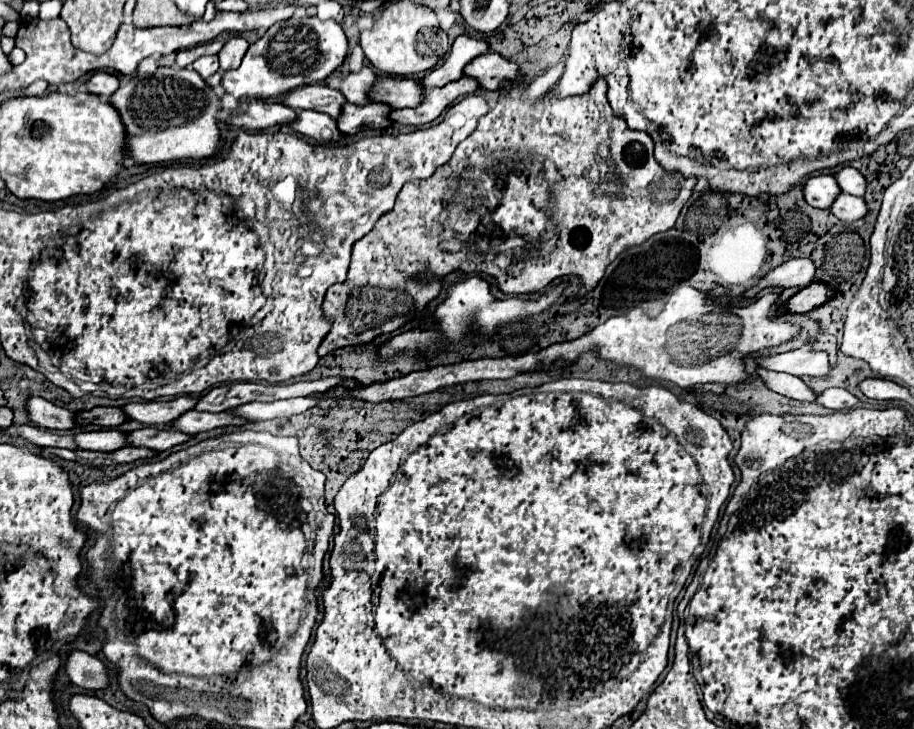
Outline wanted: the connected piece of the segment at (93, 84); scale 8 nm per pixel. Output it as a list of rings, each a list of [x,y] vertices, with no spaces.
[[[107,72],[93,74],[85,84],[85,90],[99,98],[109,98],[117,88],[119,88],[119,78],[113,74],[107,74]]]

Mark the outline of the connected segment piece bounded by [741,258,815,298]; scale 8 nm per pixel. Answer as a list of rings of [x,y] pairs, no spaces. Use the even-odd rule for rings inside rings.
[[[793,258],[765,274],[759,284],[745,290],[741,298],[755,298],[765,288],[805,288],[813,280],[813,274],[815,264],[809,258]]]

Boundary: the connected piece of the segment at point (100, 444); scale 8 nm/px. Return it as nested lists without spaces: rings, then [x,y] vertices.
[[[99,430],[99,432],[79,432],[77,446],[83,450],[113,452],[127,446],[127,434],[121,430]]]

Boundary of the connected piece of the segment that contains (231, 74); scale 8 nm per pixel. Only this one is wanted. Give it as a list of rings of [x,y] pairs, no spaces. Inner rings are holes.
[[[289,18],[285,22],[273,24],[263,38],[249,46],[241,66],[237,70],[223,72],[221,86],[227,94],[235,98],[277,98],[293,88],[305,84],[323,82],[333,70],[337,70],[347,54],[347,38],[343,28],[335,20],[309,18]],[[277,94],[277,96],[271,96]]]

